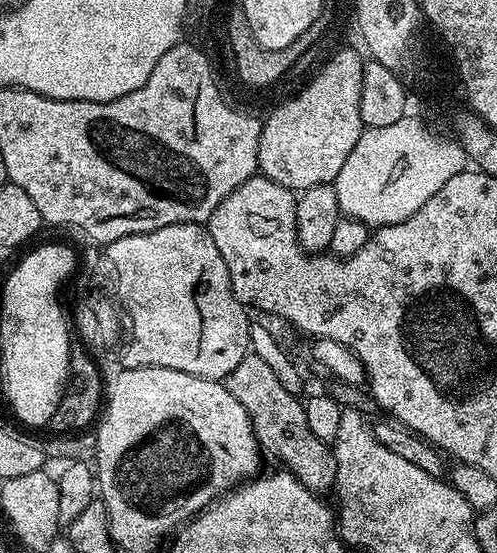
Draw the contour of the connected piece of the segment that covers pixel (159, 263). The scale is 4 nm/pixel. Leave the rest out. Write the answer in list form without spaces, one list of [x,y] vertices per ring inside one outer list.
[[[197,223],[165,225],[149,233],[121,237],[106,244],[105,249],[114,260],[119,279],[123,281],[124,299],[135,316],[139,343],[127,355],[133,367],[177,369],[181,373],[223,381],[241,365],[251,345],[252,320],[247,319],[248,308],[233,293],[229,269],[225,261],[221,261],[221,253],[217,253],[217,245],[213,245],[213,237],[206,226]]]

